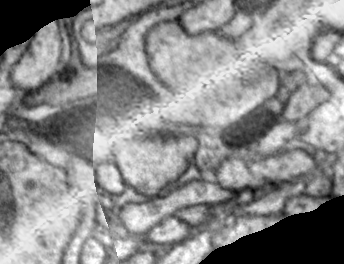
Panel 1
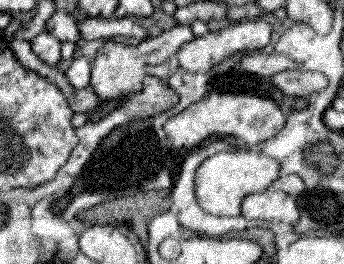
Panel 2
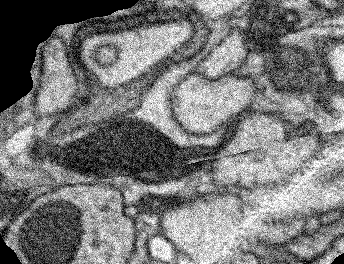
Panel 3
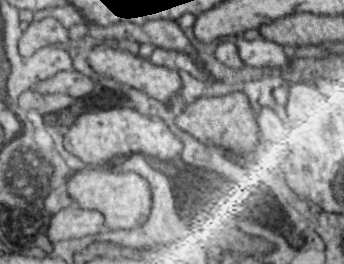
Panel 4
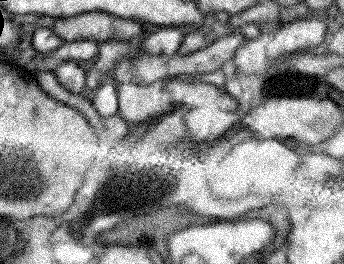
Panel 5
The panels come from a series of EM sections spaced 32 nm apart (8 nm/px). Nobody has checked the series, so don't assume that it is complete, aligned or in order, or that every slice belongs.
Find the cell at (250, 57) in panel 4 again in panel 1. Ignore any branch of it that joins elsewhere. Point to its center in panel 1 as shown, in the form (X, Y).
(171, 230)

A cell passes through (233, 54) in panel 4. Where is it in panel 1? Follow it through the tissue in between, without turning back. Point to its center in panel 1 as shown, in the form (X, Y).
(198, 215)

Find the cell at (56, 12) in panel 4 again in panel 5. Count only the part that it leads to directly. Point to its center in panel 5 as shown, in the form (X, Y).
(319, 0)

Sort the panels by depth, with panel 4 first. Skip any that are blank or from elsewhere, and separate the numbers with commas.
4, 3, 2, 5, 1

